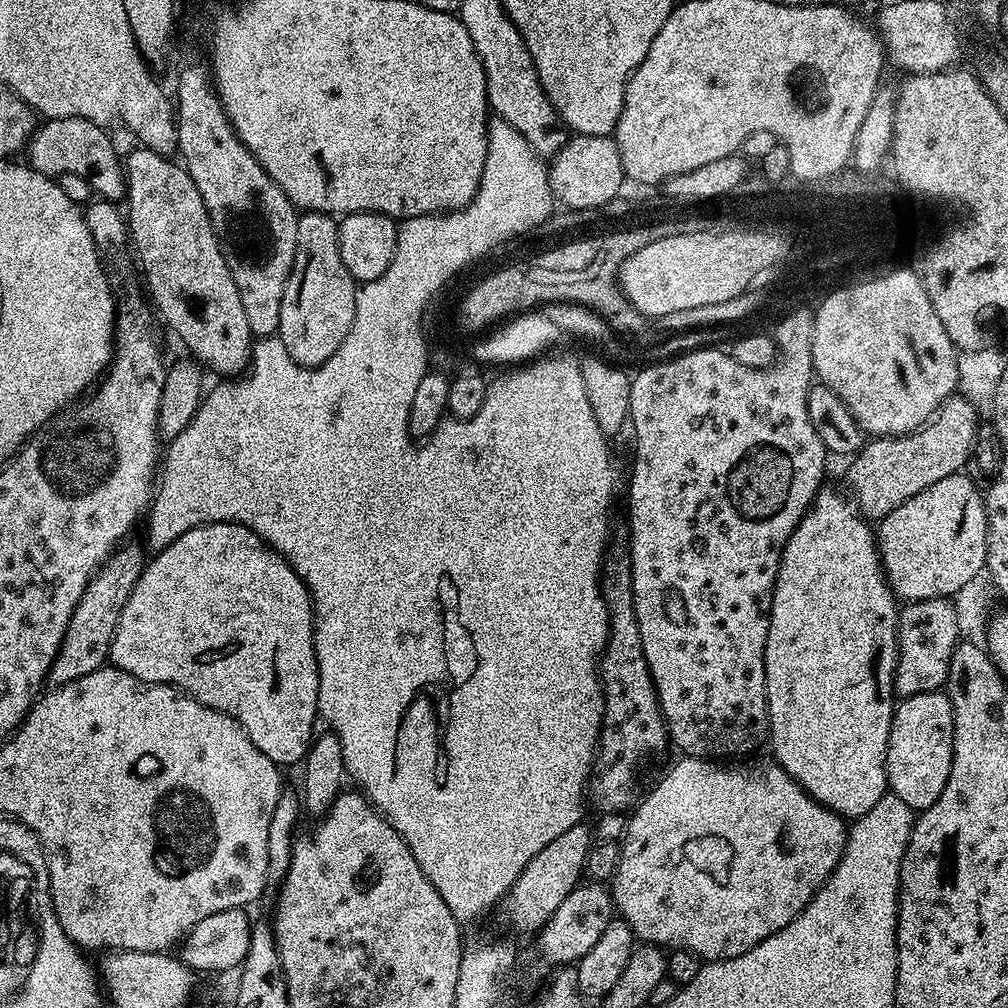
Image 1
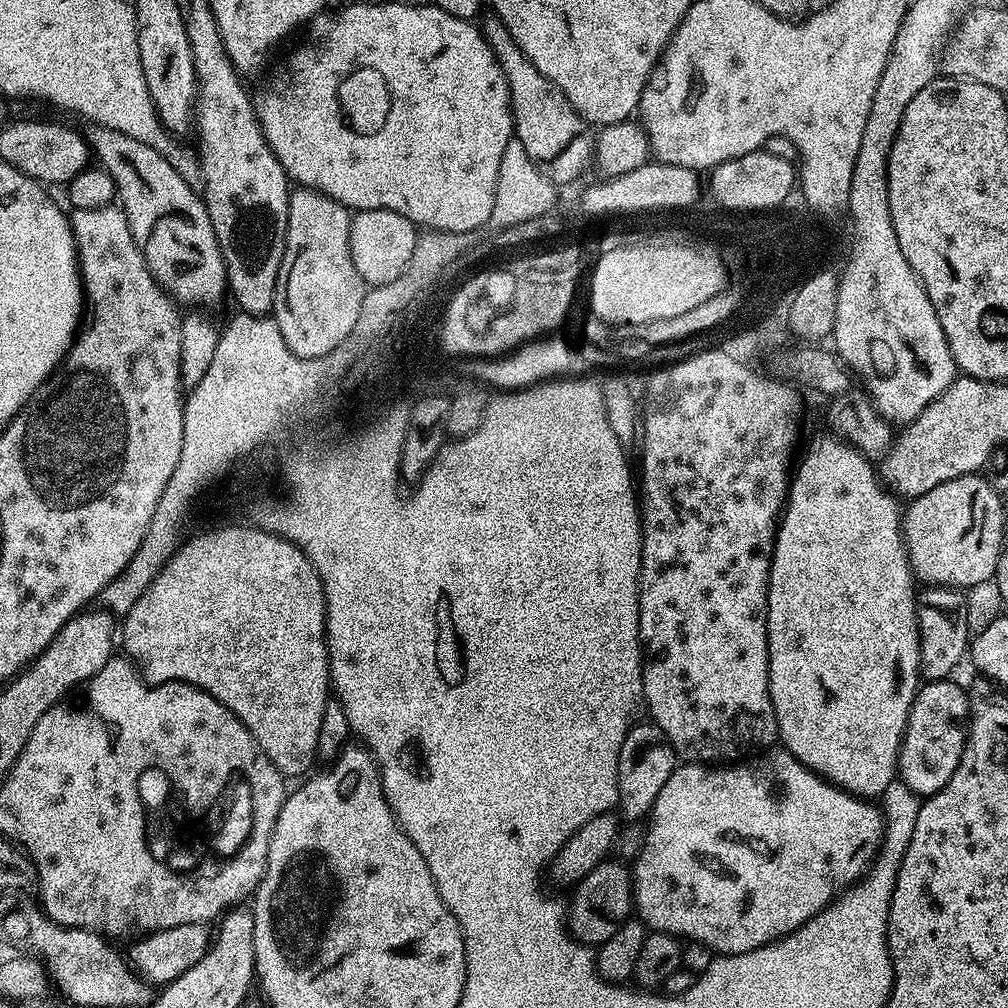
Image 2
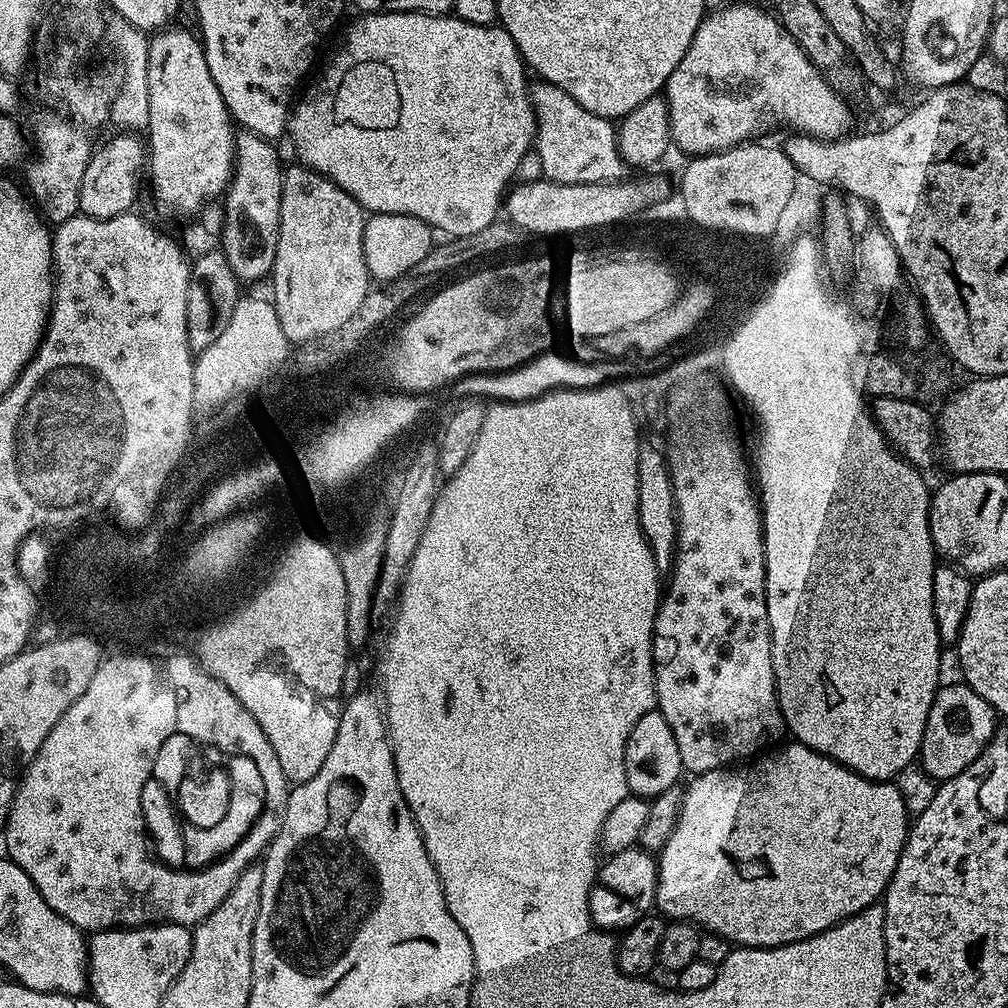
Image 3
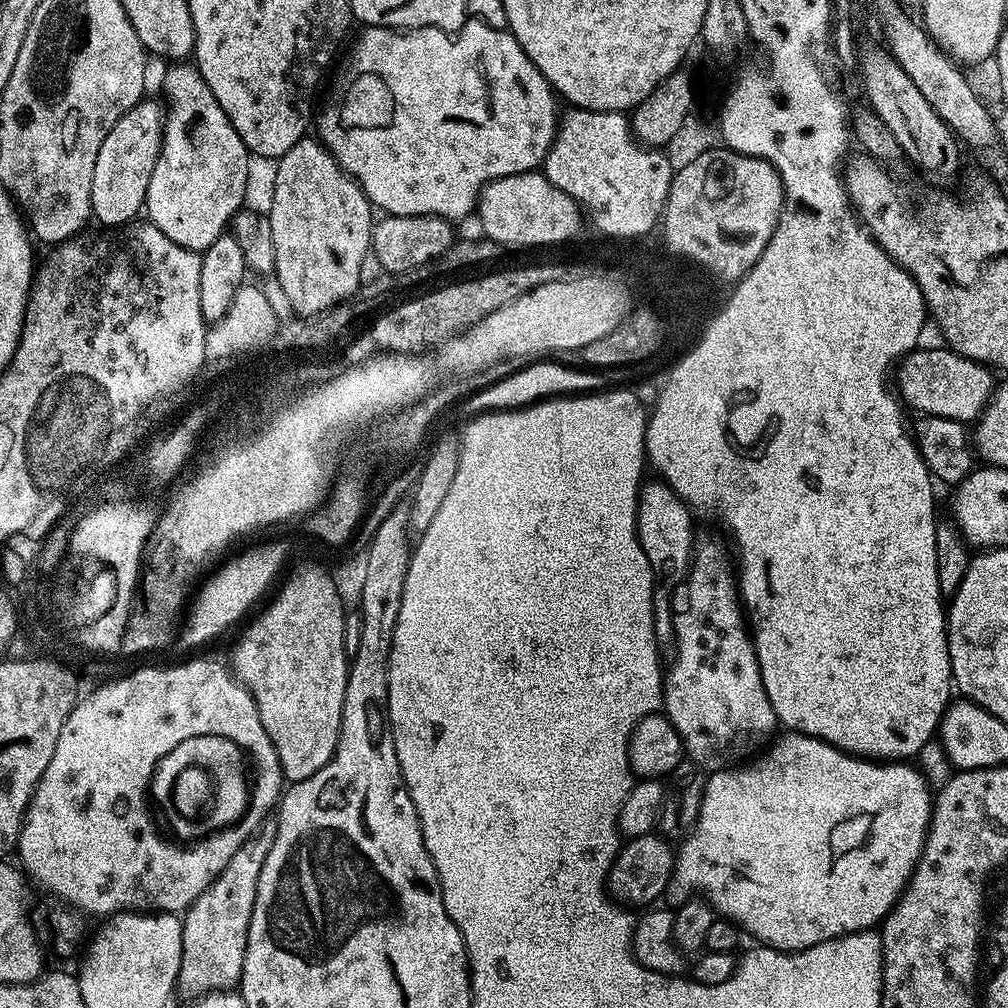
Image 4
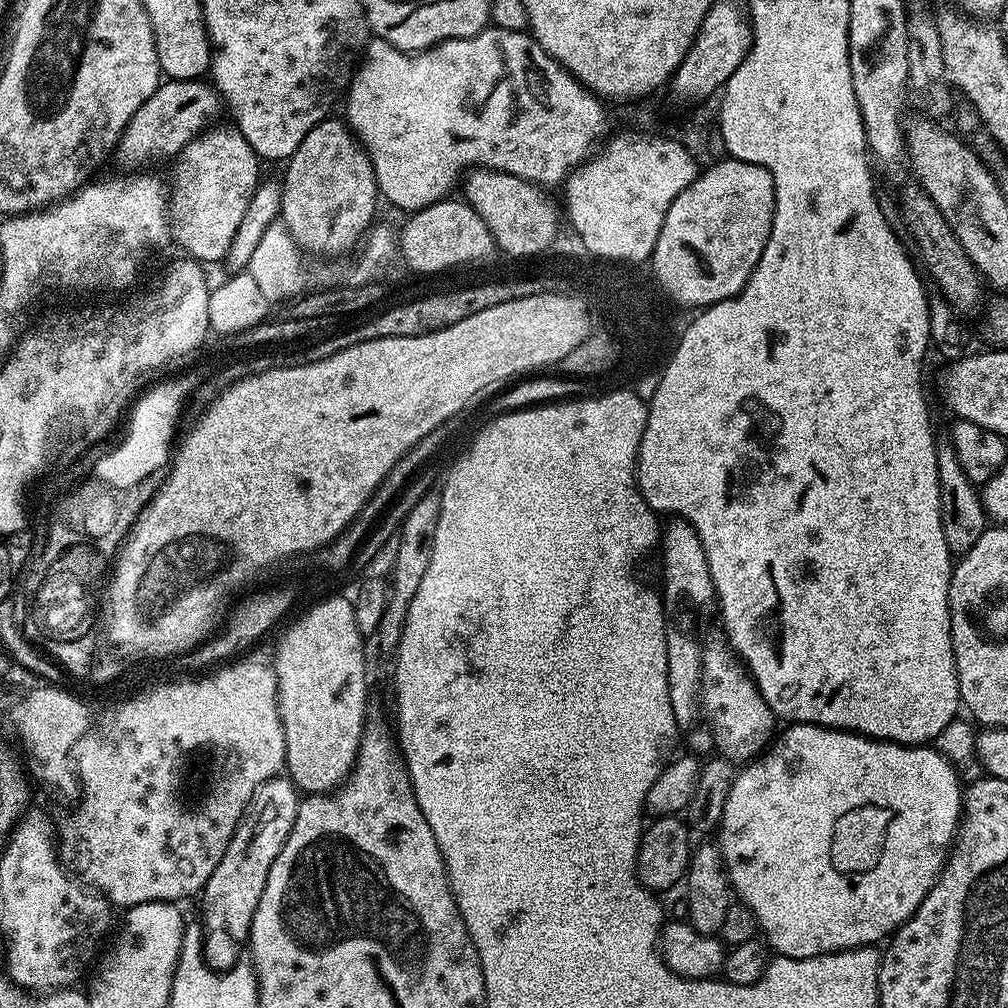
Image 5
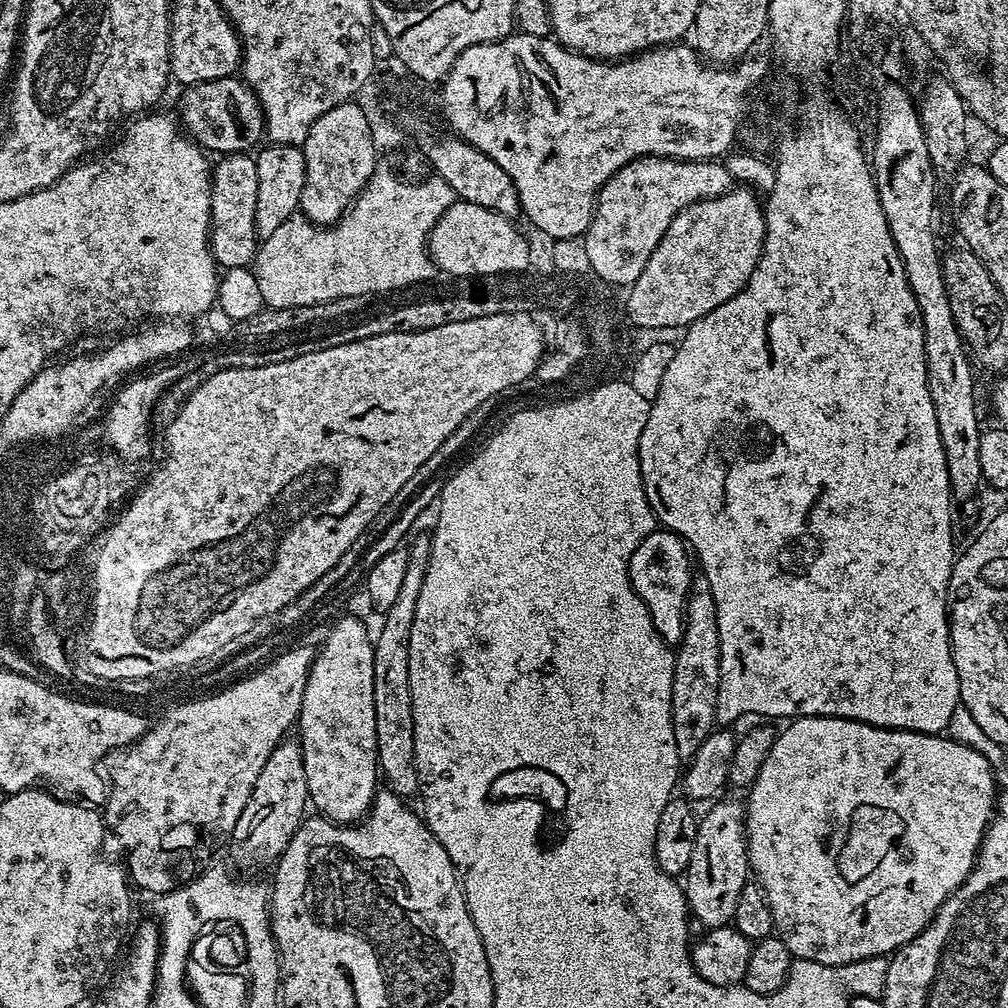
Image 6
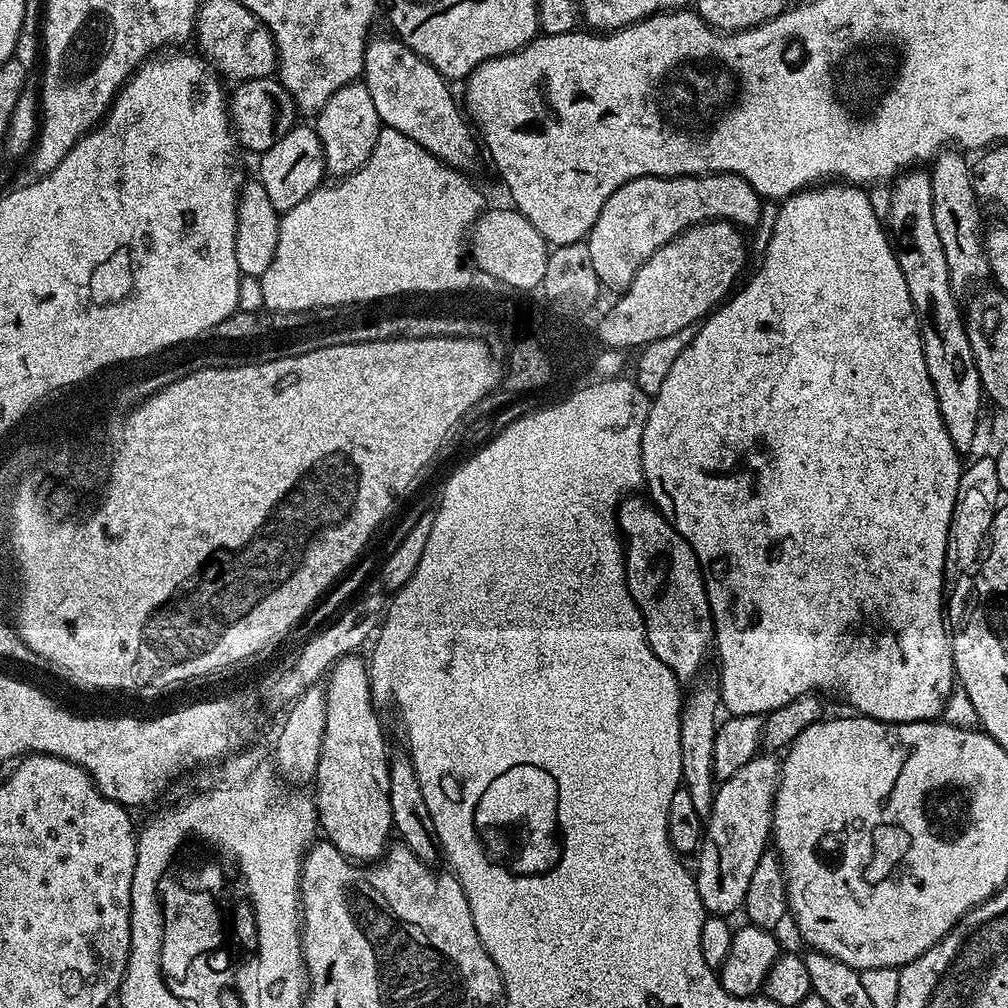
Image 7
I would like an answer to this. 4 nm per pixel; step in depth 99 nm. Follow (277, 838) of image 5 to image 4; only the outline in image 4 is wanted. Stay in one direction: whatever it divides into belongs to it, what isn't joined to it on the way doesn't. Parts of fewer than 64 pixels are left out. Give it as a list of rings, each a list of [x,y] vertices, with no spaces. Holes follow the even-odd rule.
[[[265,826],[251,836],[242,850],[234,854],[230,866],[183,913],[182,966],[178,992],[189,1002],[210,992],[226,992],[239,985],[246,962],[246,946],[250,922],[256,909],[262,866],[266,866],[266,858],[274,846],[275,837],[276,828],[272,826]]]

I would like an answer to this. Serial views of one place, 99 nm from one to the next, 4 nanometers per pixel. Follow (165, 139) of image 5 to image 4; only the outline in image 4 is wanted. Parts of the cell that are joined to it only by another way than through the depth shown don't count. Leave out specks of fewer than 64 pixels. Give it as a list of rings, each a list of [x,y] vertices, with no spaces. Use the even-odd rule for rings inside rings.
[[[145,98],[135,104],[114,126],[110,126],[110,134],[102,141],[102,147],[98,149],[98,159],[94,162],[94,178],[90,181],[90,206],[95,223],[109,224],[109,229],[116,230],[121,226],[127,226],[141,215],[146,198],[146,186],[150,186],[150,174],[154,174],[154,164],[158,162],[160,147],[164,141],[164,117],[166,108],[159,99]]]

